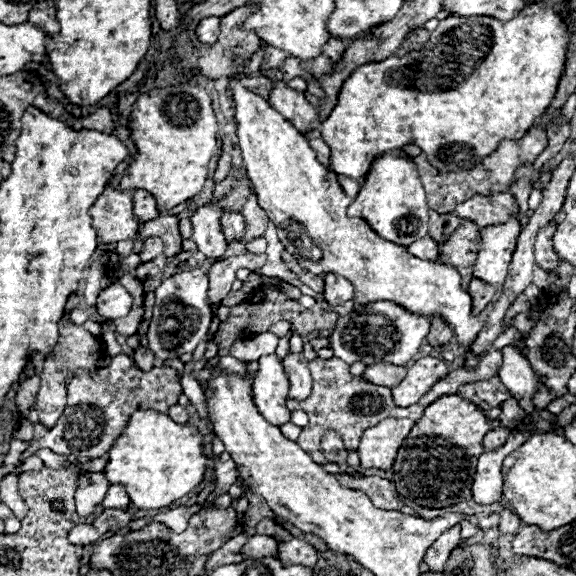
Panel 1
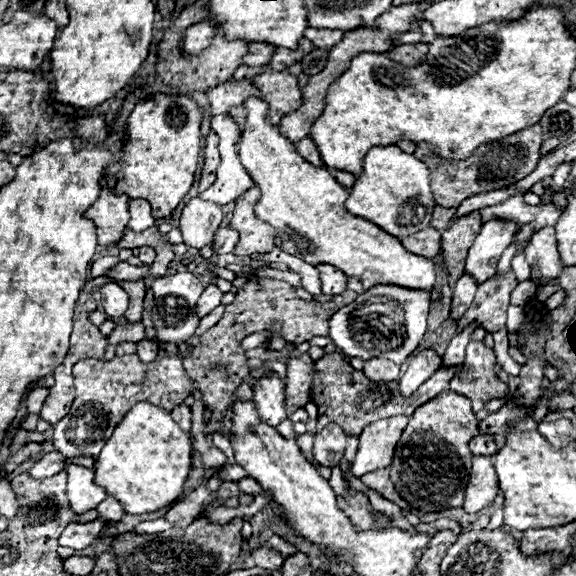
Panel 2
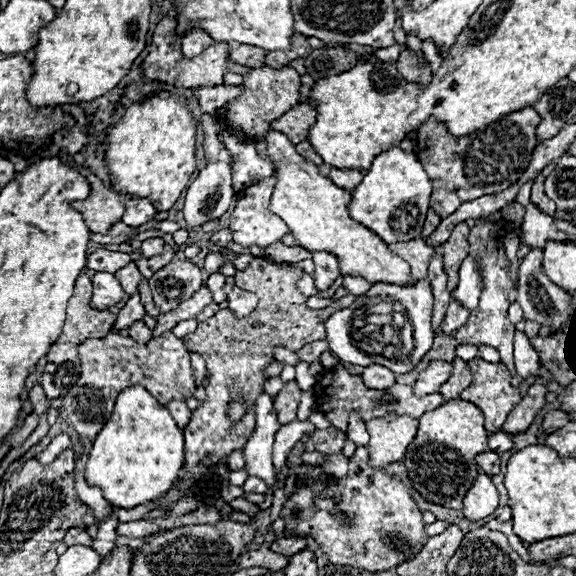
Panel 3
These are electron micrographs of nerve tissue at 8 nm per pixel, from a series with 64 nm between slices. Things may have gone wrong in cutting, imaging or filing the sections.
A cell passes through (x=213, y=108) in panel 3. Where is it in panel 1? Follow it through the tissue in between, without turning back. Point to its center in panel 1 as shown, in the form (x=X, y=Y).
(x=261, y=85)

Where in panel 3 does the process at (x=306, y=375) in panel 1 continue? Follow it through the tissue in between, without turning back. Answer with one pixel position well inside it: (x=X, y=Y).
(x=287, y=401)

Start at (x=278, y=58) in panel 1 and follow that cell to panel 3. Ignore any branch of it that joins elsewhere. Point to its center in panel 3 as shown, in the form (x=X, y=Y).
(x=249, y=56)

